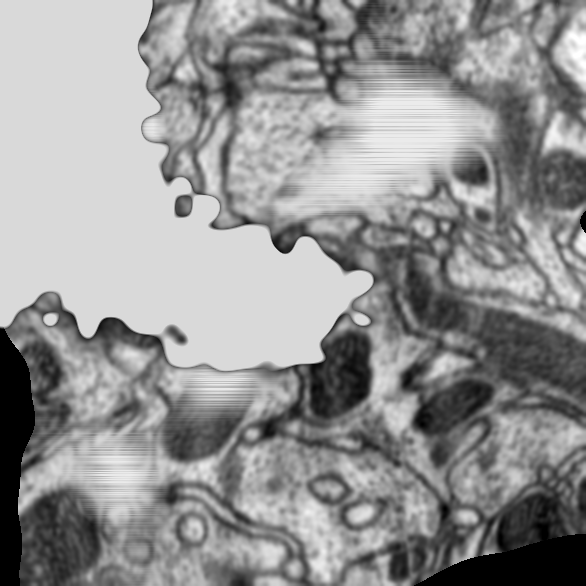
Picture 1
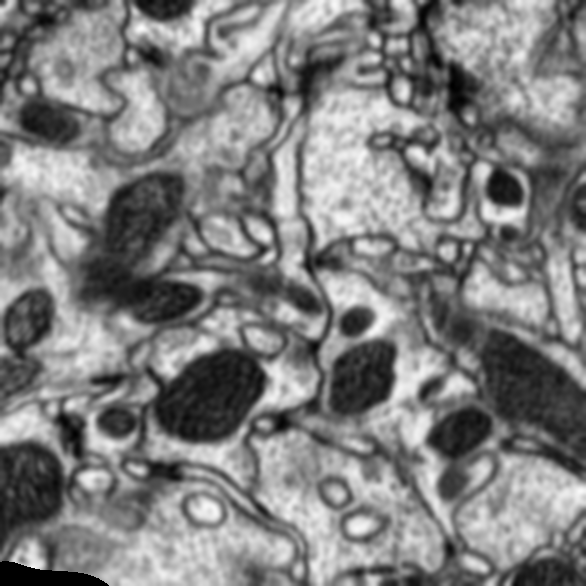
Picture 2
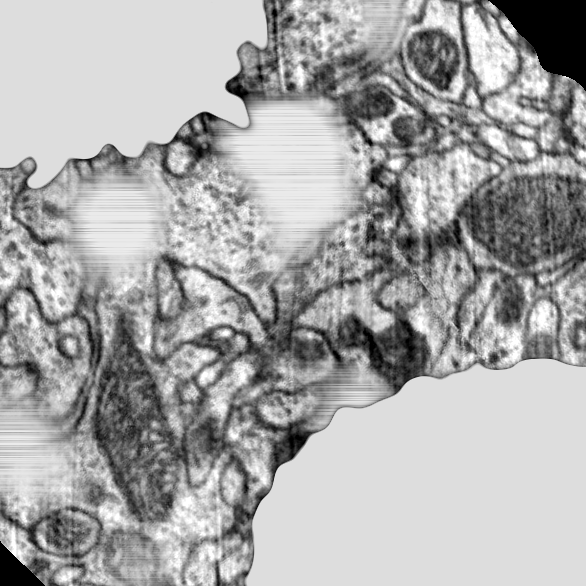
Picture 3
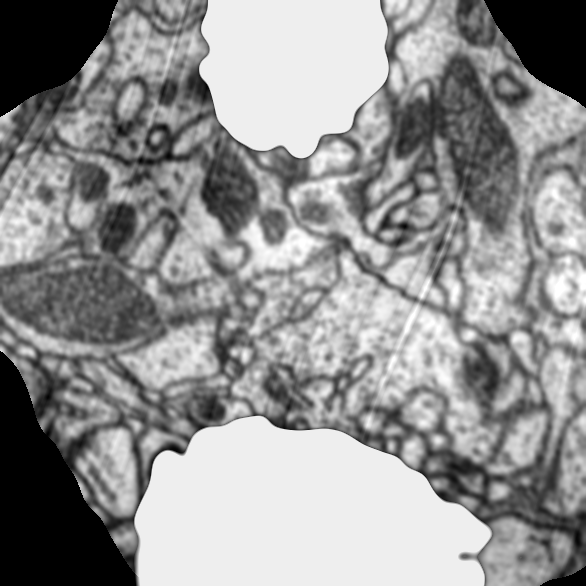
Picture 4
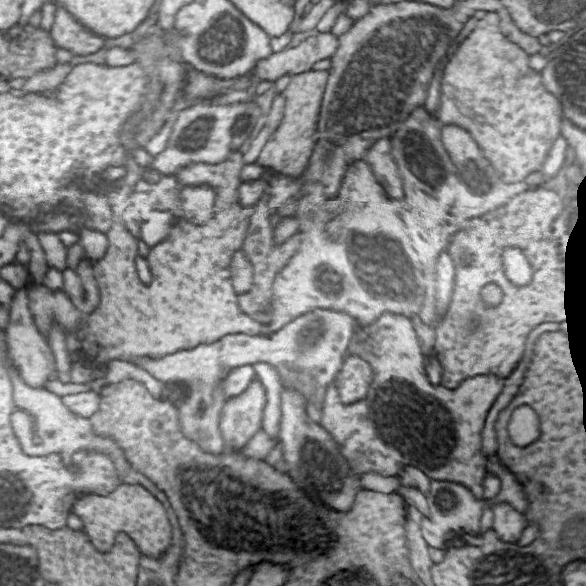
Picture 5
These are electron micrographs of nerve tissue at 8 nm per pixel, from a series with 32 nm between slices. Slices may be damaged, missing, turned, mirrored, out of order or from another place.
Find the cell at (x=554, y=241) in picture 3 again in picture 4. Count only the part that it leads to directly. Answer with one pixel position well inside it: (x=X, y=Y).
(x=83, y=305)

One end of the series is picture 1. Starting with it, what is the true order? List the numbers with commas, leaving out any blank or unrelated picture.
1, 2, 5, 4, 3

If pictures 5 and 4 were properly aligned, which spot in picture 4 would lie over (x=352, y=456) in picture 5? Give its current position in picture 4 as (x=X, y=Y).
(x=390, y=111)

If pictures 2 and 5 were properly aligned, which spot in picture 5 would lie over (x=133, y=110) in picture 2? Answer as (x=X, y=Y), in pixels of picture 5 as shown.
(x=126, y=521)

